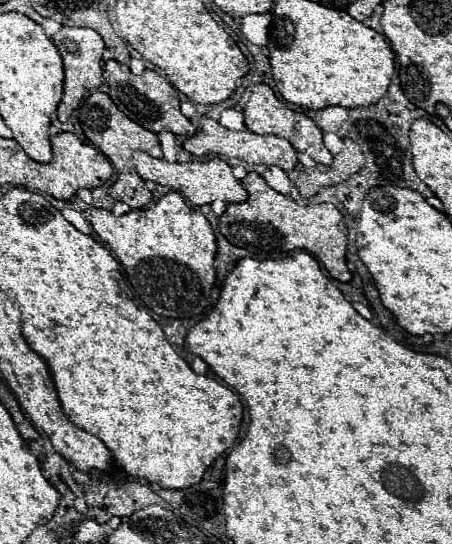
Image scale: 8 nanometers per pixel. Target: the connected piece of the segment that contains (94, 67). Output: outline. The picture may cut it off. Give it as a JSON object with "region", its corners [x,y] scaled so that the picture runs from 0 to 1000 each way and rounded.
{"region":[[[135,50],[122,64],[117,75],[131,90],[131,101],[139,105],[144,119],[144,175],[139,186],[126,200],[126,219],[139,226],[148,222],[157,200],[184,182],[192,167],[215,164],[228,153],[228,119],[223,119],[223,97],[232,90],[228,68],[206,57],[206,53],[175,53],[175,50]]]}

